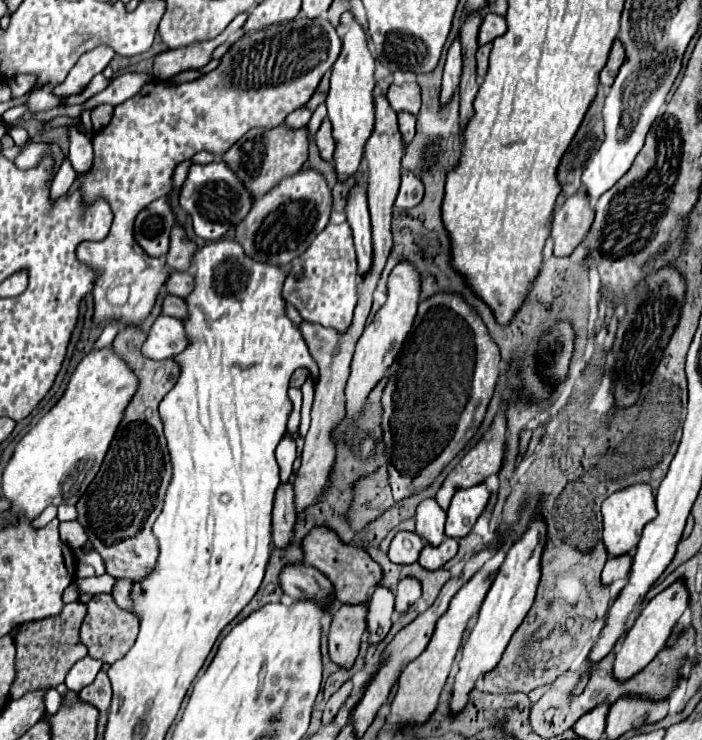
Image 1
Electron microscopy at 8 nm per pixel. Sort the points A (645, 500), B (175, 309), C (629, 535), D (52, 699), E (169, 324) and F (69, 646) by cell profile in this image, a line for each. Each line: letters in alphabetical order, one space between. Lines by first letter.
A C
B
D
E
F

